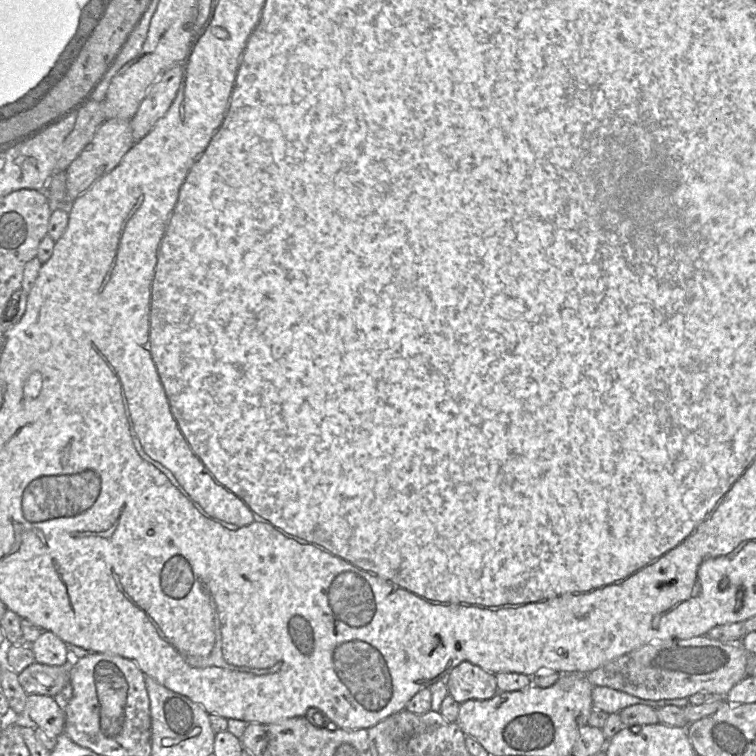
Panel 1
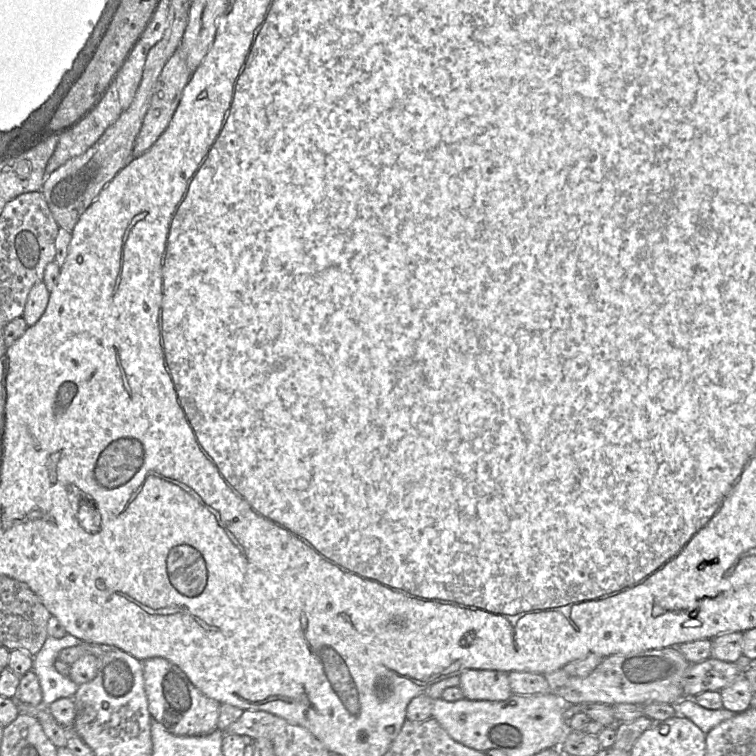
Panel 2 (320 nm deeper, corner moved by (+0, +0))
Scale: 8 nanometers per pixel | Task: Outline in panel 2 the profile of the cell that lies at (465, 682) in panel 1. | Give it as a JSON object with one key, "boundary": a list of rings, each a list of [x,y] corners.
{"boundary":[[[470,669],[459,678],[459,688],[468,700],[503,701],[513,694],[508,674],[502,671]]]}

